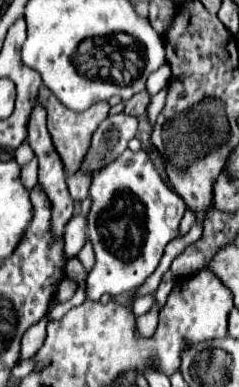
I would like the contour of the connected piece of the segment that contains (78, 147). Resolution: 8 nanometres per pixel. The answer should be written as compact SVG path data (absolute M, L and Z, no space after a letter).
M46 87L40 89L38 93L38 103L44 105L46 113L48 113L48 131L52 135L52 141L54 141L54 147L64 163L64 169L68 175L74 175L82 163L82 157L86 155L88 147L90 147L90 135L92 131L100 125L100 121L104 121L108 117L108 111L110 111L110 105L108 101L100 101L100 103L94 103L90 109L82 111L82 113L74 113L72 109L66 109Z

